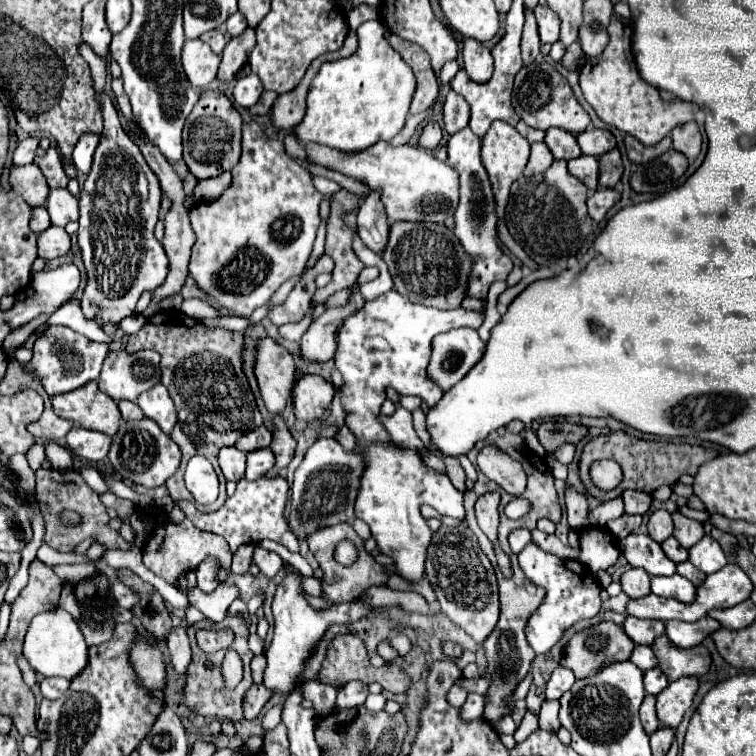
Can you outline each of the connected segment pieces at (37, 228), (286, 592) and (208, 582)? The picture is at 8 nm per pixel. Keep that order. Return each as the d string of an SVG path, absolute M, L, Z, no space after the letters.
M34 207L34 209L32 209L32 219L30 219L30 229L32 229L34 233L42 233L42 231L46 231L50 225L52 225L52 223L50 223L50 215L46 213L46 209L44 209L44 207Z
M286 575L286 579L282 581L282 585L278 585L278 591L274 595L272 601L272 615L274 615L274 637L270 647L266 649L266 671L264 671L264 687L276 693L292 693L294 689L302 689L302 697L312 701L312 709L316 711L316 715L324 717L326 713L334 711L336 705L336 695L338 689L320 681L308 681L308 679L298 679L304 669L308 659L314 655L316 645L320 643L320 639L324 637L324 633L328 631L328 627L332 623L354 623L362 617L366 617L366 613L370 611L368 605L360 603L360 601L352 601L352 603L342 603L338 607L330 607L324 611L316 611L314 607L310 607L306 603L304 597L300 597L300 579L298 575Z
M206 559L198 569L196 569L196 577L198 577L198 589L204 593L212 593L218 585L216 581L216 563L212 559Z

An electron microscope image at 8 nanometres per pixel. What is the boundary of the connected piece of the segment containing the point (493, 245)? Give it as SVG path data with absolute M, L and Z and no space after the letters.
M466 127L450 137L448 141L448 165L460 175L460 201L454 213L454 235L458 237L464 251L472 257L472 269L468 275L466 297L484 299L494 281L506 281L508 273L514 269L512 259L504 253L498 241L498 213L496 199L492 191L490 177L480 159L480 139Z

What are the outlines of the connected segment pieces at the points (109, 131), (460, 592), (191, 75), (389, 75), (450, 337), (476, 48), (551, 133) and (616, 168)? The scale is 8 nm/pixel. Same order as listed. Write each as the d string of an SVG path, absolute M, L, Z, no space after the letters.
M104 95L104 101L100 103L102 115L104 115L104 129L102 129L102 141L96 147L92 169L84 181L82 197L80 197L80 229L78 229L78 245L82 249L82 259L88 273L88 285L84 289L84 297L80 301L84 317L96 321L100 327L106 323L118 323L130 313L134 313L136 301L142 295L142 291L154 291L154 287L162 285L162 281L168 275L168 257L164 253L162 243L154 237L154 225L158 221L158 209L160 209L160 187L156 175L146 167L146 161L138 147L130 141L126 131L122 129L118 121L116 107L110 103L108 95Z
M442 525L428 545L426 577L434 587L440 611L462 627L476 643L482 643L498 621L498 585L494 567L478 545L476 535L466 525Z
M194 39L194 41L184 43L182 65L188 75L188 81L196 89L206 87L216 77L216 69L218 69L220 61L221 57L214 55L212 49L204 41Z
M366 21L356 29L356 35L356 53L322 63L318 75L312 79L306 117L294 129L302 143L314 141L340 151L360 151L366 147L340 145L374 145L378 139L388 141L402 131L416 91L416 77L400 53L384 39L382 23Z
M470 327L440 333L432 341L432 357L428 363L430 381L442 391L448 391L480 361L484 347L486 343Z
M464 39L462 43L462 65L468 77L476 83L486 83L492 77L494 61L490 49L476 39Z
M550 127L546 131L546 139L544 143L548 145L548 149L552 151L554 159L576 159L582 155L578 143L576 143L576 137L568 131L562 131L558 127Z
M618 149L604 153L600 159L600 187L614 187L622 177L622 155Z

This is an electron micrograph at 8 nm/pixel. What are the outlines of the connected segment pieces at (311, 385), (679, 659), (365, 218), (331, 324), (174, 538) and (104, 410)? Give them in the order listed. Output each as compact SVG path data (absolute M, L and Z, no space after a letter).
M320 375L300 377L292 389L296 419L306 423L320 419L322 413L330 407L334 393L336 393L334 385Z
M662 635L652 643L652 651L658 659L658 667L662 673L666 673L668 681L676 681L682 675L702 677L710 669L710 653L704 645L678 649L666 635Z
M372 191L370 197L360 203L356 221L358 221L358 235L364 241L364 245L376 253L382 253L388 241L390 225L386 221L386 211L378 193Z
M352 295L350 303L344 307L336 307L326 311L324 315L320 315L318 319L312 321L312 325L308 327L308 331L302 335L300 341L300 357L308 363L326 363L334 357L334 349L336 349L336 341L334 341L334 333L336 327L356 309L360 309L364 305L364 297Z
M184 519L178 525L176 523L156 525L152 531L152 537L148 539L142 553L144 553L144 565L168 583L174 583L182 573L194 571L206 557L218 559L218 563L224 569L230 569L230 563L232 563L232 553L230 553L230 547L226 545L224 537L202 531L188 519Z
M90 381L66 395L54 395L52 407L58 417L70 419L84 429L100 431L110 437L114 437L118 431L118 405L112 397L98 389L96 381Z

